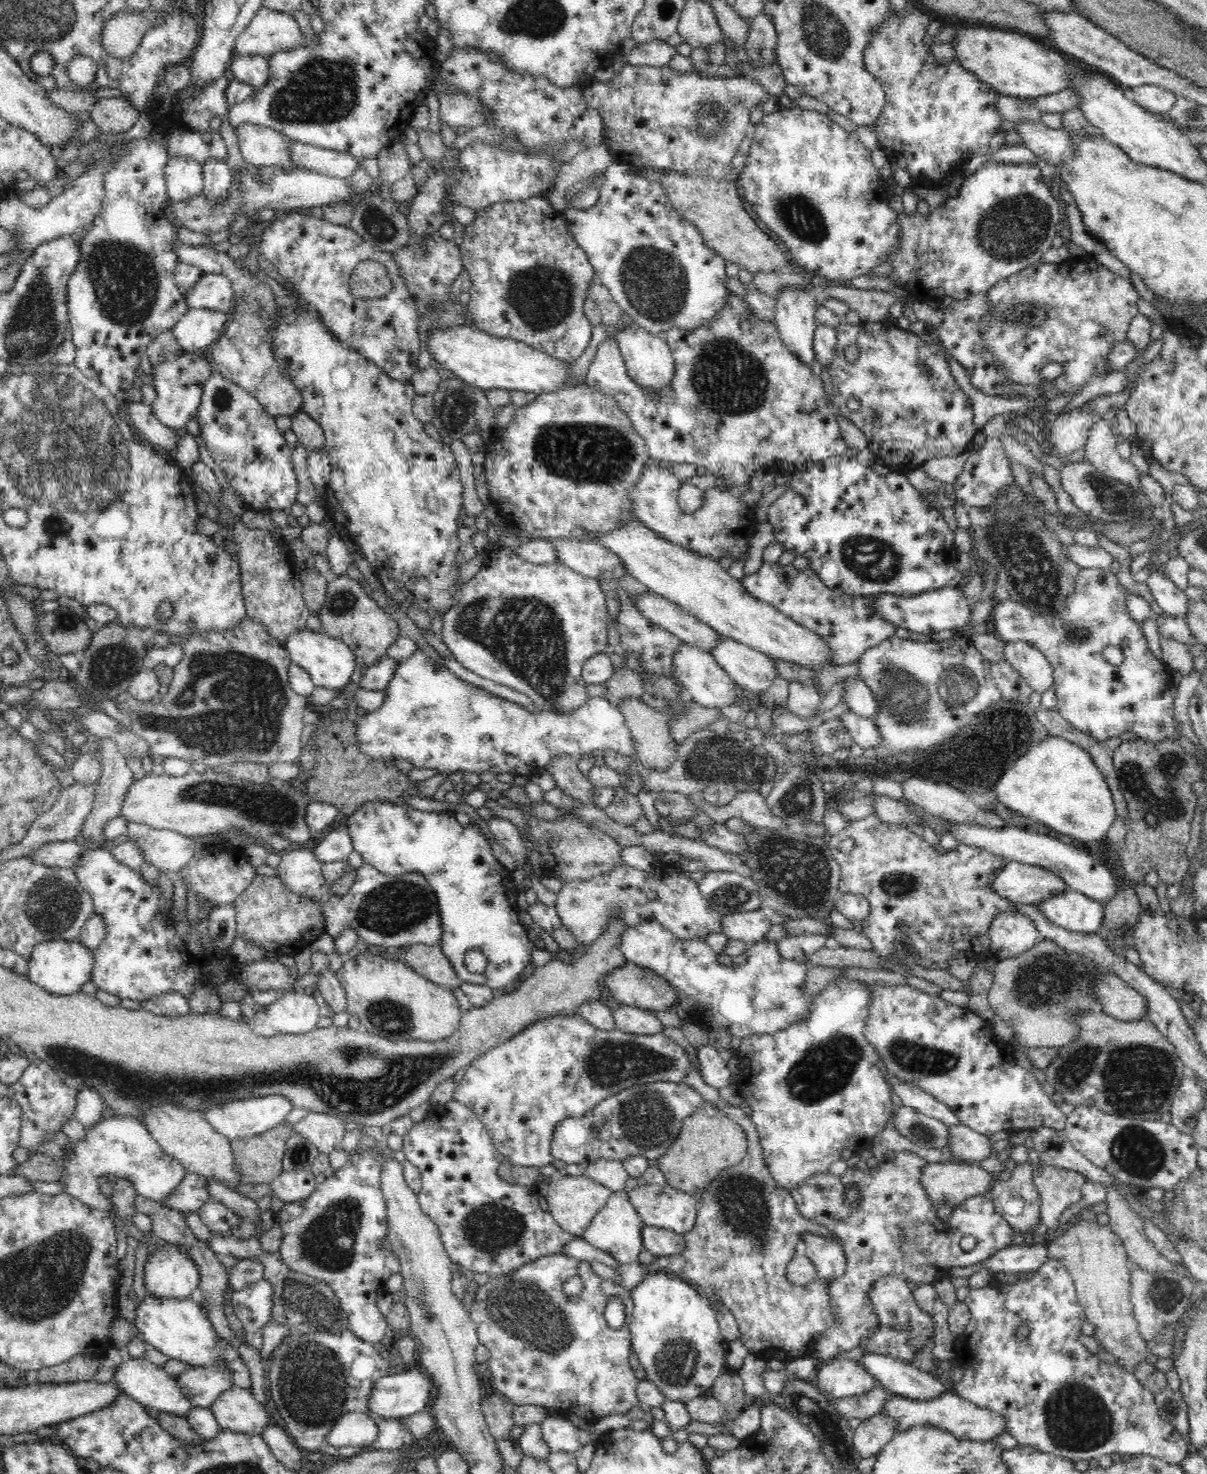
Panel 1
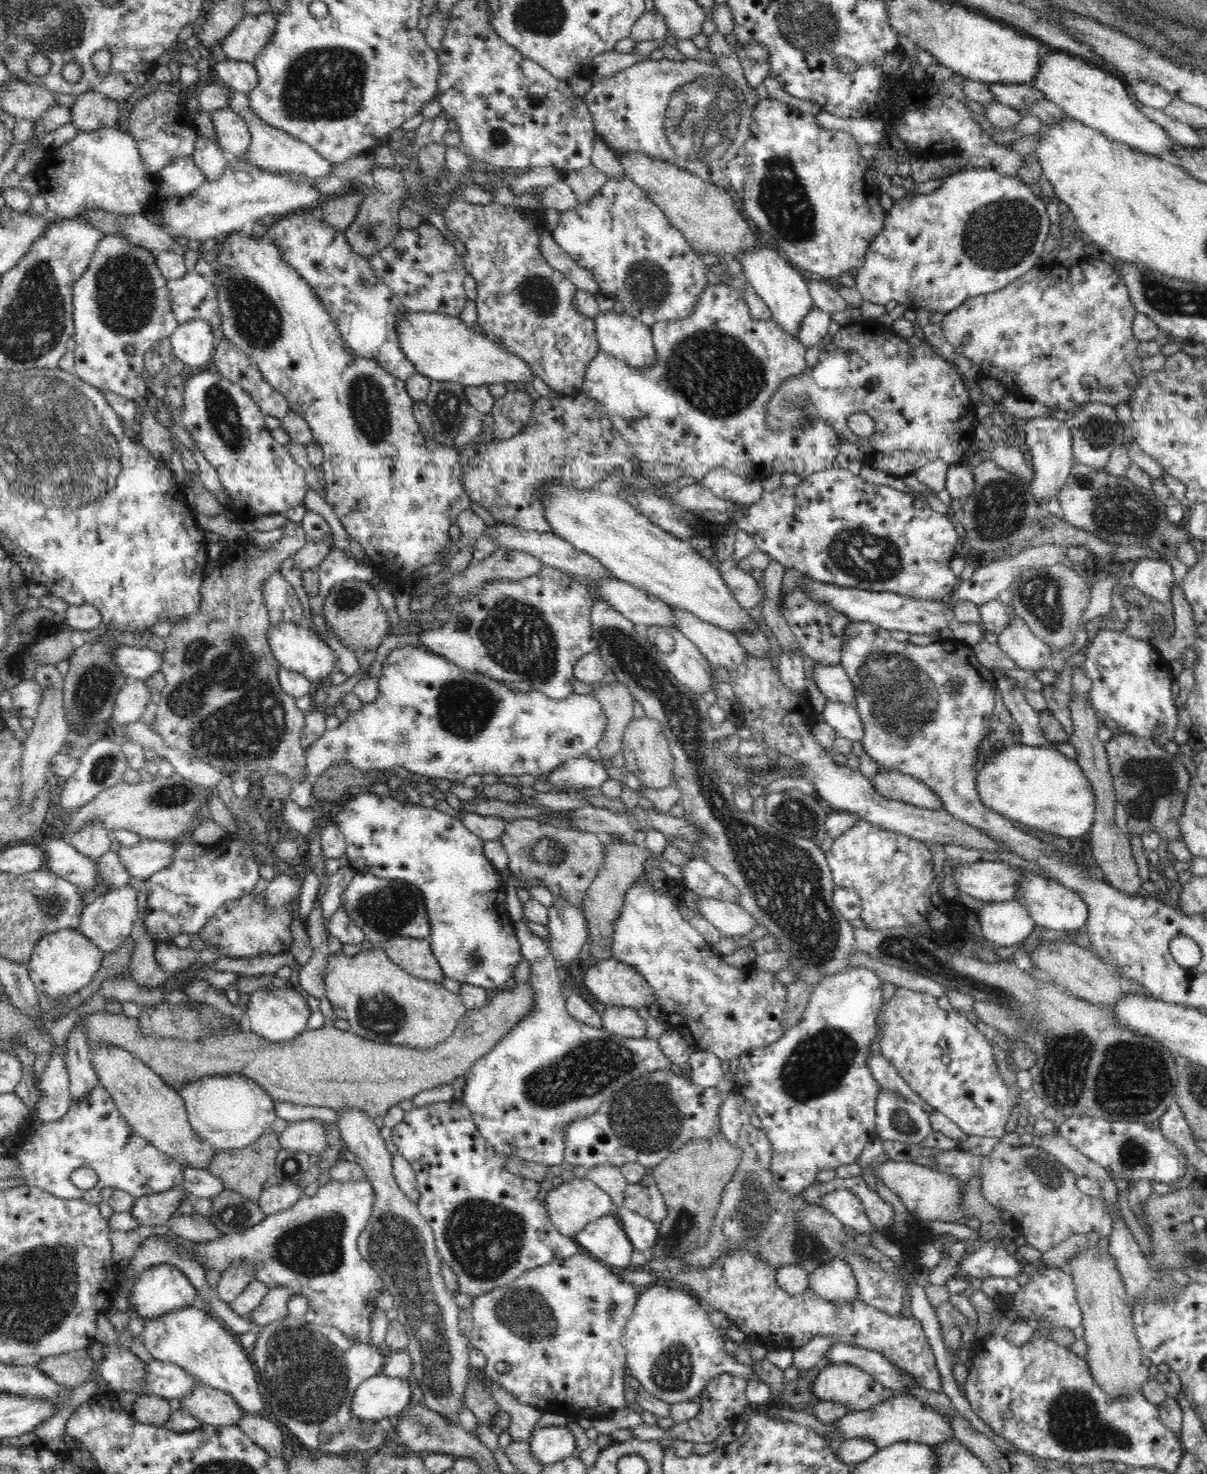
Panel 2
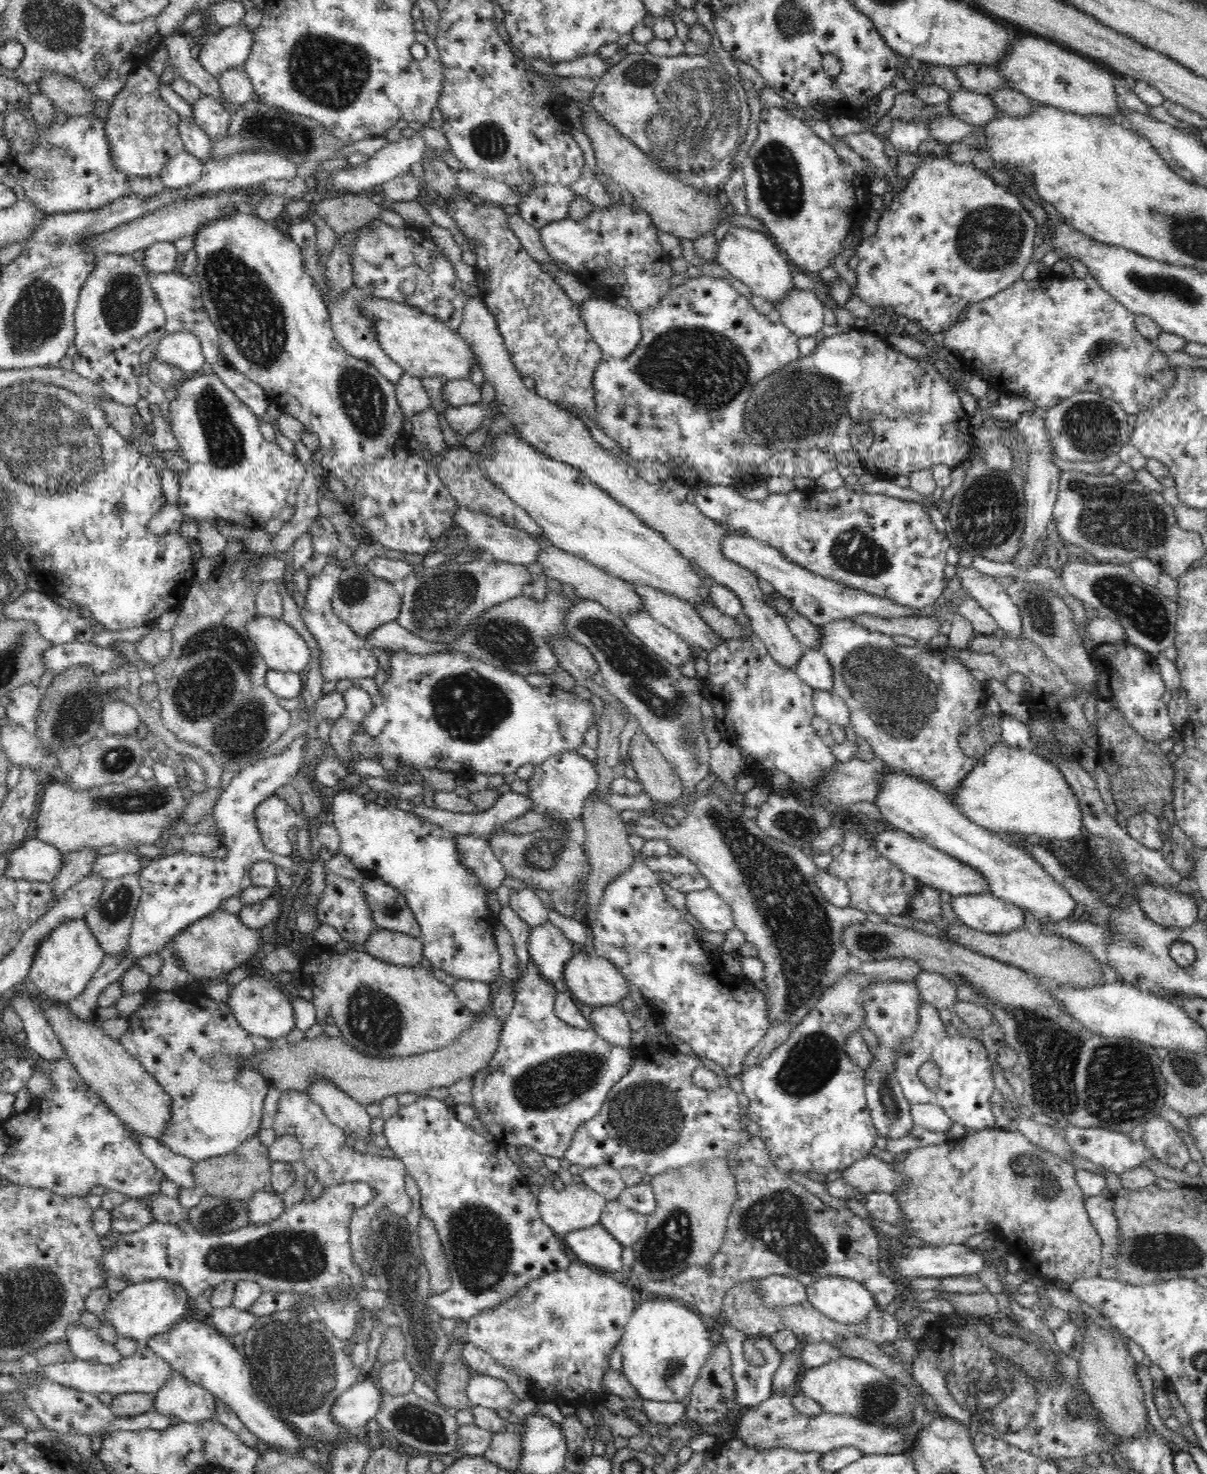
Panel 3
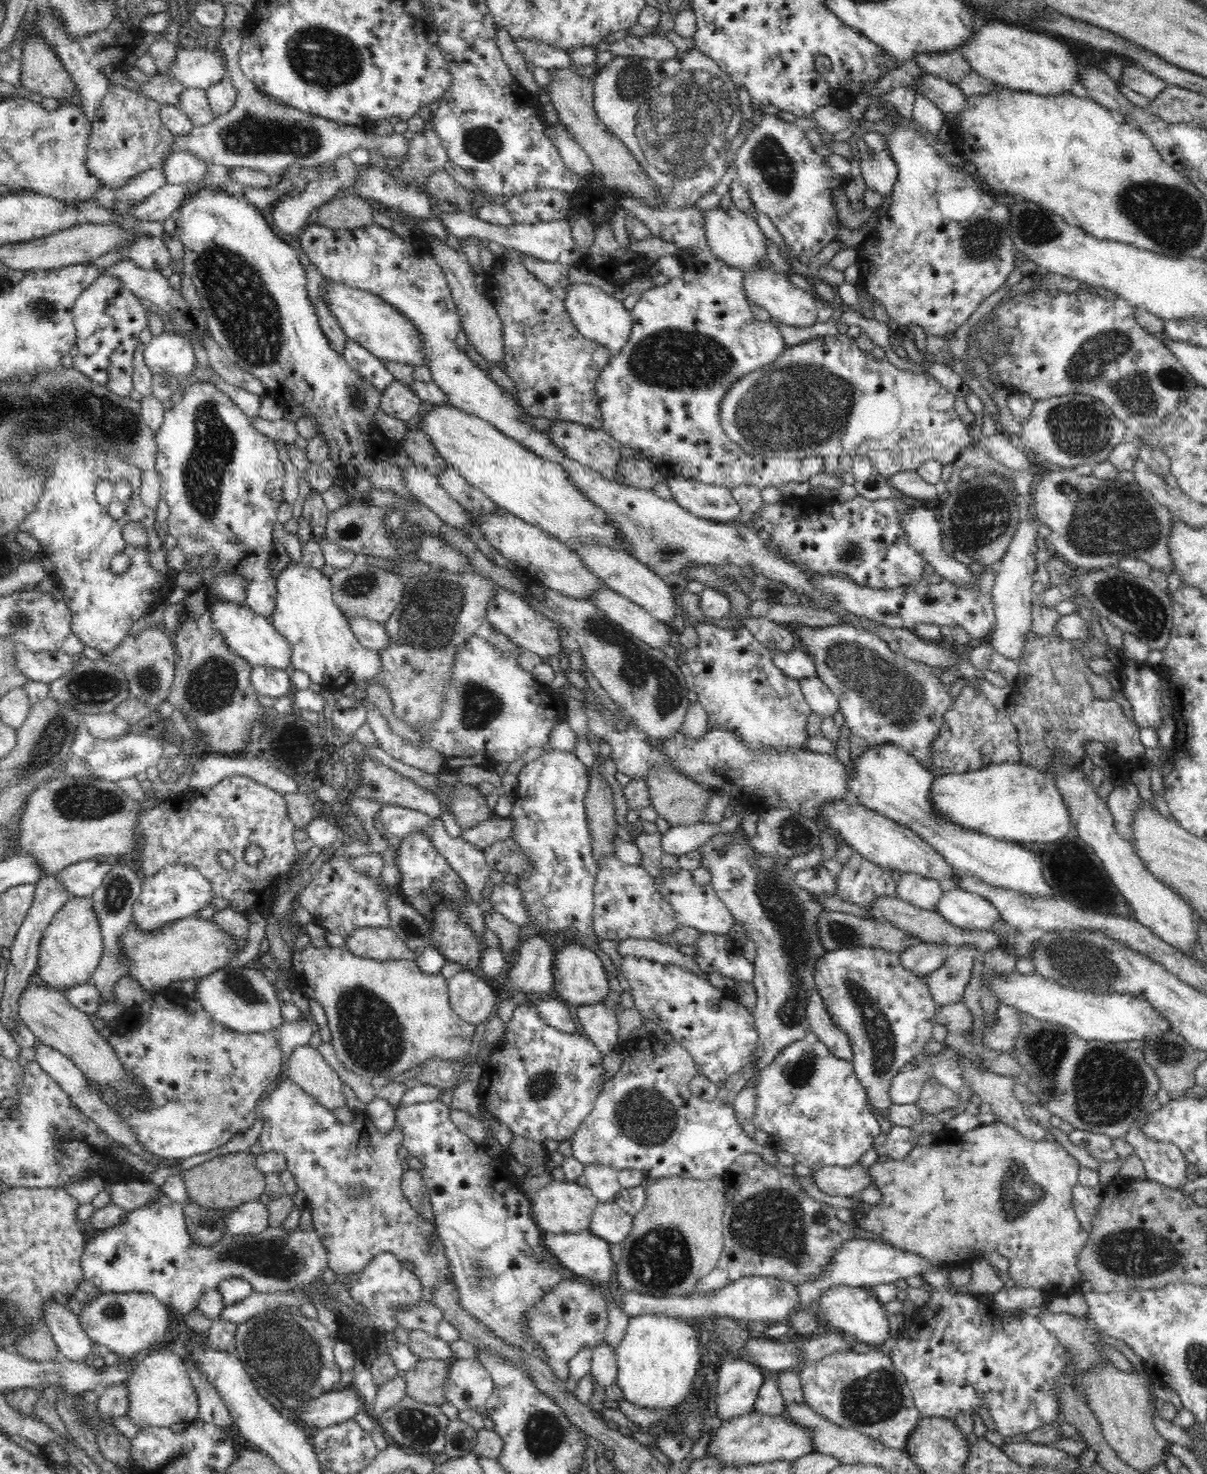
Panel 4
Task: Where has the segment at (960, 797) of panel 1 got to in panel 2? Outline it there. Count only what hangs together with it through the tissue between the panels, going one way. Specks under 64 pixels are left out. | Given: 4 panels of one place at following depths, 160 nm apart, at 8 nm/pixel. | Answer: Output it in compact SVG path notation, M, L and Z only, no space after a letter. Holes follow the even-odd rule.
M879 771L869 781L884 798L930 810L943 808L942 801L931 789L909 774Z

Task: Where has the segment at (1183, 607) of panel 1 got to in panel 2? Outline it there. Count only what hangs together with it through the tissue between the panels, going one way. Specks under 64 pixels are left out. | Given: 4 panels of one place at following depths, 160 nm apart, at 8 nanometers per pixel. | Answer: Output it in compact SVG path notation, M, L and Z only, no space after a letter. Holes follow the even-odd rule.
M1150 558L1136 560L1136 567L1131 573L1132 582L1154 600L1171 603L1171 586L1174 583L1172 566L1161 559Z

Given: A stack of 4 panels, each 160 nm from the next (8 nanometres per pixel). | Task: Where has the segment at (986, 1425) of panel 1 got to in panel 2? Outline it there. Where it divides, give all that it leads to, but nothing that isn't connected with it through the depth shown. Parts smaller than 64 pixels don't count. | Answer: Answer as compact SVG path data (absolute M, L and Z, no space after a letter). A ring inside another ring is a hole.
M896 1393L886 1402L880 1402L878 1406L872 1406L868 1410L846 1413L832 1422L832 1426L837 1430L837 1434L844 1437L844 1441L854 1438L866 1439L872 1441L878 1449L902 1442L939 1445L942 1442L950 1442L954 1438L952 1427L945 1414L939 1414L915 1396L906 1396L901 1393Z

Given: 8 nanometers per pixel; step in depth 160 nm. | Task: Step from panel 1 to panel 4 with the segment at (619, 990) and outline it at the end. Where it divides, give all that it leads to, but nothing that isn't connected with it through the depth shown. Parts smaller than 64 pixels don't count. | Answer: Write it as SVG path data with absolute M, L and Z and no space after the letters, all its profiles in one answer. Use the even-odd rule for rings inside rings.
M567 941L560 950L555 950L554 953L554 993L562 999L562 1002L571 1005L592 1005L596 1003L603 1003L604 999L610 992L607 972L604 969L600 958L593 950L584 947L578 942Z

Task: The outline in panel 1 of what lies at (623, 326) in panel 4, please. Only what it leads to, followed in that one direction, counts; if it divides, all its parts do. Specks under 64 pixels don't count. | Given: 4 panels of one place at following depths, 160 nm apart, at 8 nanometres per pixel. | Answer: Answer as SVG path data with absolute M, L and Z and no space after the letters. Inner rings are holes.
M634 323L626 327L624 325L622 330L611 329L609 334L613 335L626 362L628 374L634 379L634 382L652 391L671 387L670 381L675 373L675 360L668 343L662 336L654 335Z

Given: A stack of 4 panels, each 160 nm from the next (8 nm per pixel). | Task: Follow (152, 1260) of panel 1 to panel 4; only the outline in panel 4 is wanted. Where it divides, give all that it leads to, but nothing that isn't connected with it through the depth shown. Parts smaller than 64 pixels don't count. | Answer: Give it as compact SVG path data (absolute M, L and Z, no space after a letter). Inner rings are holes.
M104 1292L80 1308L79 1321L88 1334L93 1346L100 1352L113 1352L130 1359L148 1350L164 1346L170 1328L170 1311L152 1293L146 1292Z

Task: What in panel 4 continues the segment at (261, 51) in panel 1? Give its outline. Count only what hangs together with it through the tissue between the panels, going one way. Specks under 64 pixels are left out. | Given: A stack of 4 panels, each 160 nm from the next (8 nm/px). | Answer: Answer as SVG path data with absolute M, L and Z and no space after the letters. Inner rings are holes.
M178 49L175 61L166 70L166 79L172 79L184 87L207 89L221 82L228 74L224 69L226 59L222 59L222 49L208 52L206 49Z

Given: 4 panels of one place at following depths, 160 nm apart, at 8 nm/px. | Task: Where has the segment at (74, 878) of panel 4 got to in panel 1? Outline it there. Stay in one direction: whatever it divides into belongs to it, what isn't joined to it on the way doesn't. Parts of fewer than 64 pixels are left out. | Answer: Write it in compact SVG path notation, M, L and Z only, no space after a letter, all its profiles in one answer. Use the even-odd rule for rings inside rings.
M128 823L129 840L143 852L145 862L155 866L160 872L169 874L179 871L193 859L199 840L182 836L172 830L156 830L147 824Z

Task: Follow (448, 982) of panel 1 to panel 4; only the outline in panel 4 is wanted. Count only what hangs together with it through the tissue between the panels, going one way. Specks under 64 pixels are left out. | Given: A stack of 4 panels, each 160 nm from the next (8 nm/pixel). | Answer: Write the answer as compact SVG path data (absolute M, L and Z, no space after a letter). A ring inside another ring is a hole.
M392 928L354 929L345 938L345 945L354 956L362 958L378 961L417 960L417 952L408 950L407 944L398 938Z

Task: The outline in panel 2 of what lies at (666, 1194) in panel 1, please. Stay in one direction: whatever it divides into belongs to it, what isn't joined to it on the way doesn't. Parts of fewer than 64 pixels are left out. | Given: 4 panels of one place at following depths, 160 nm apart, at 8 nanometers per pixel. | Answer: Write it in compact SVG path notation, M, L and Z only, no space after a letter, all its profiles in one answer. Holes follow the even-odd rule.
M651 1171L644 1175L640 1182L628 1183L625 1199L621 1206L657 1224L667 1215L666 1203Z

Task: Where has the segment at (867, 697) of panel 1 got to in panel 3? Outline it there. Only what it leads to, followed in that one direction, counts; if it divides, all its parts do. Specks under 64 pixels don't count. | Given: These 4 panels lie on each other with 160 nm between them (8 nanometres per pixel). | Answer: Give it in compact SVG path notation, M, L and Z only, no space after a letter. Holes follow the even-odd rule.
M804 649L795 666L796 674L813 689L833 690L832 665L826 655L818 649Z

